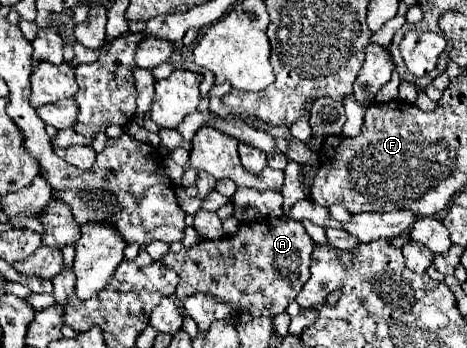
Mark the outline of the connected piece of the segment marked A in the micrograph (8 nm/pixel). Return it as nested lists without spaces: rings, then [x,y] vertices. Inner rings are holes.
[[[261,219],[257,223],[241,223],[237,235],[221,239],[201,239],[191,249],[167,253],[163,263],[181,277],[177,297],[185,301],[193,293],[213,295],[219,303],[227,303],[233,313],[261,317],[267,309],[279,315],[297,297],[309,279],[311,251],[315,243],[299,221]]]

